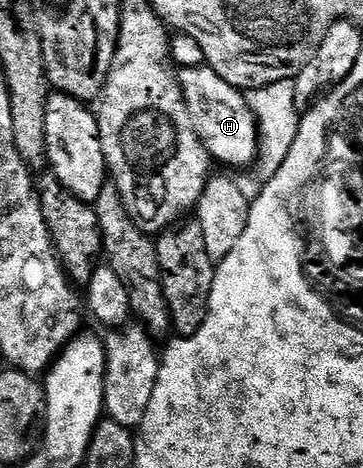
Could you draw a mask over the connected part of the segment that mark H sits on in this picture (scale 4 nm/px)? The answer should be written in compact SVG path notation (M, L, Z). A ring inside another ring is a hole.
M199 67L197 69L182 69L180 73L182 92L186 96L186 105L194 116L198 138L204 143L204 147L210 152L215 162L223 161L226 165L250 165L259 160L260 136L259 124L254 113L250 109L247 94L235 85L229 85L225 78L221 77L215 69Z

